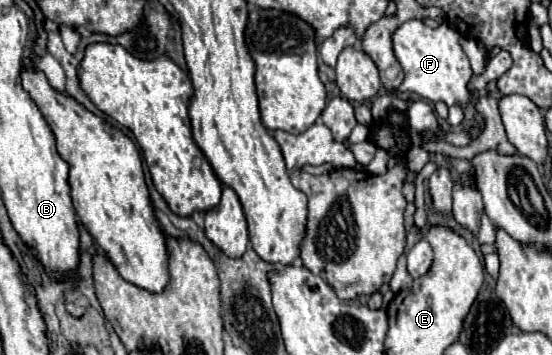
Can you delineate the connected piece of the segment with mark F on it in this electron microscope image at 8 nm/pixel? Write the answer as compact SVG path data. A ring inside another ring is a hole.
M408 20L394 32L394 54L404 68L404 82L400 86L402 92L414 92L430 102L444 102L446 106L460 106L472 102L472 92L468 88L474 72L470 68L470 60L464 54L460 42L460 34L450 24L440 24L438 28L428 28L422 20Z

